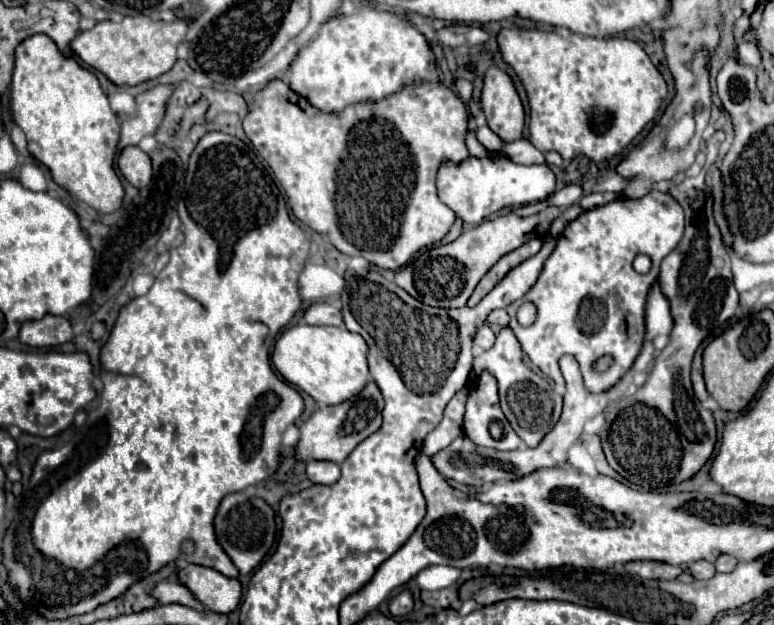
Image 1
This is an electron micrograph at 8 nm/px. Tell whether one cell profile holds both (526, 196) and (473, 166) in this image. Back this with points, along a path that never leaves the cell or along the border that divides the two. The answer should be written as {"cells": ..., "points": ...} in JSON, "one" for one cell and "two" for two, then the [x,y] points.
{"cells":"one","points":[[485,180]]}

